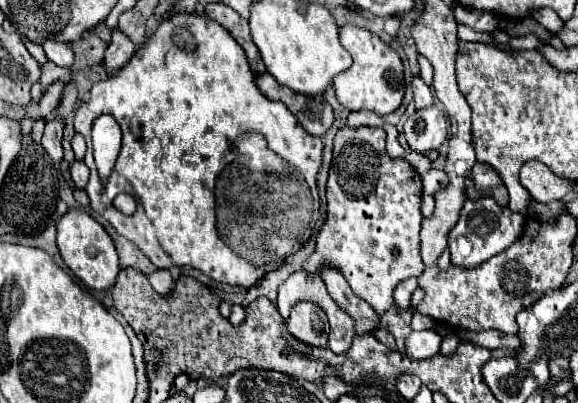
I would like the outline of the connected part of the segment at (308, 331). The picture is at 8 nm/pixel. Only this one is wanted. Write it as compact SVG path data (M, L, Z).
M300 302L290 310L288 332L296 336L300 342L324 348L328 344L328 316L324 316L322 308L316 308L312 302Z

